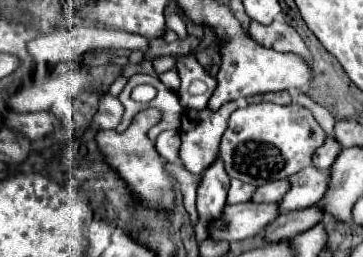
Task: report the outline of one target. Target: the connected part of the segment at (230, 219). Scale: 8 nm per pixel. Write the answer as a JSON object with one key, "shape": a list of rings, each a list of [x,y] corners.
{"shape":[[[239,203],[239,205],[227,205],[221,215],[223,229],[213,231],[209,227],[209,239],[213,241],[241,241],[247,237],[259,235],[267,223],[271,223],[279,215],[277,203]]]}

